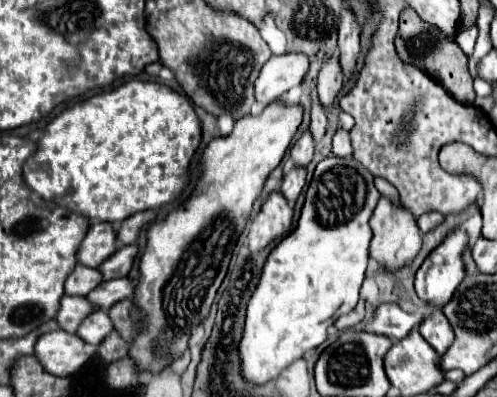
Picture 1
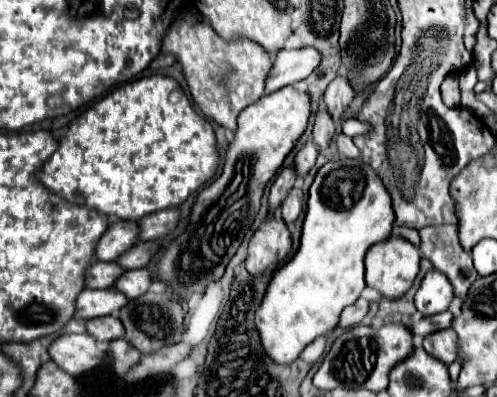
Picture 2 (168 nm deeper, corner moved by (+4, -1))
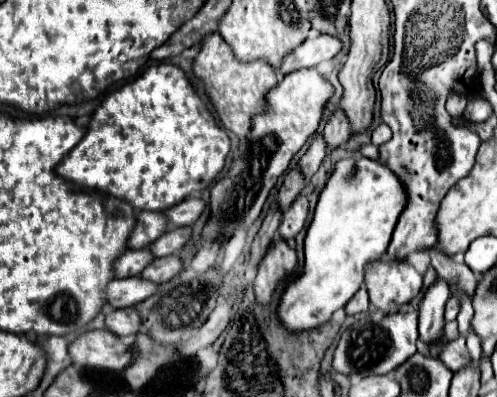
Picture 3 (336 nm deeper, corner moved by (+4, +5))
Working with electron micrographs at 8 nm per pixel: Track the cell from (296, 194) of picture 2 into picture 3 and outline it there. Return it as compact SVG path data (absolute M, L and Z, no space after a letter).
M298 196L294 200L294 204L284 212L282 216L282 224L278 228L280 236L290 242L296 238L296 234L304 228L306 224L306 218L308 218L308 200L304 196Z

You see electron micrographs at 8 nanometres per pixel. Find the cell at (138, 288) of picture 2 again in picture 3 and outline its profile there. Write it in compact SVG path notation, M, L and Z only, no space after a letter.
M172 254L172 256L156 258L150 266L146 266L146 270L140 276L146 280L152 280L156 284L162 284L162 282L172 280L180 270L182 270L182 258Z

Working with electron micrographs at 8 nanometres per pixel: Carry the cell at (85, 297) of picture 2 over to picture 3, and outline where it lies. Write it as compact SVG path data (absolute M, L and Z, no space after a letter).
M140 276L112 280L108 286L108 304L112 308L136 306L140 300L146 300L148 296L152 296L156 288L158 284L152 284L150 280L144 280Z

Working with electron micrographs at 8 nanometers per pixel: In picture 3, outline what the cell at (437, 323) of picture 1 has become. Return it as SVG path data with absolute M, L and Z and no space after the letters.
M460 336L452 342L448 342L444 346L444 350L440 352L440 360L452 370L452 372L458 372L462 370L464 366L468 366L472 360L470 360L470 354L466 354L468 348L466 348L466 340Z

